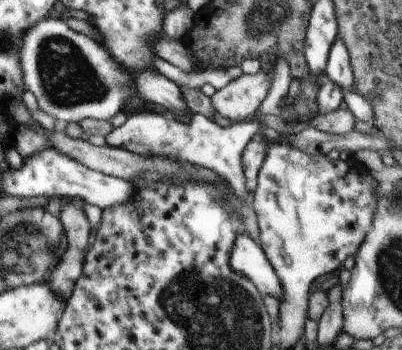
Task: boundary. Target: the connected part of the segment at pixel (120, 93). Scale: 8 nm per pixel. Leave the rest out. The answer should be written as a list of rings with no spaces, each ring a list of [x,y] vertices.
[[[42,19],[26,31],[20,46],[22,84],[34,94],[38,108],[65,123],[81,119],[105,119],[119,114],[129,97],[141,98],[167,109],[169,115],[185,115],[189,109],[180,87],[155,71],[133,72],[116,62],[97,41],[67,27],[63,19]]]

